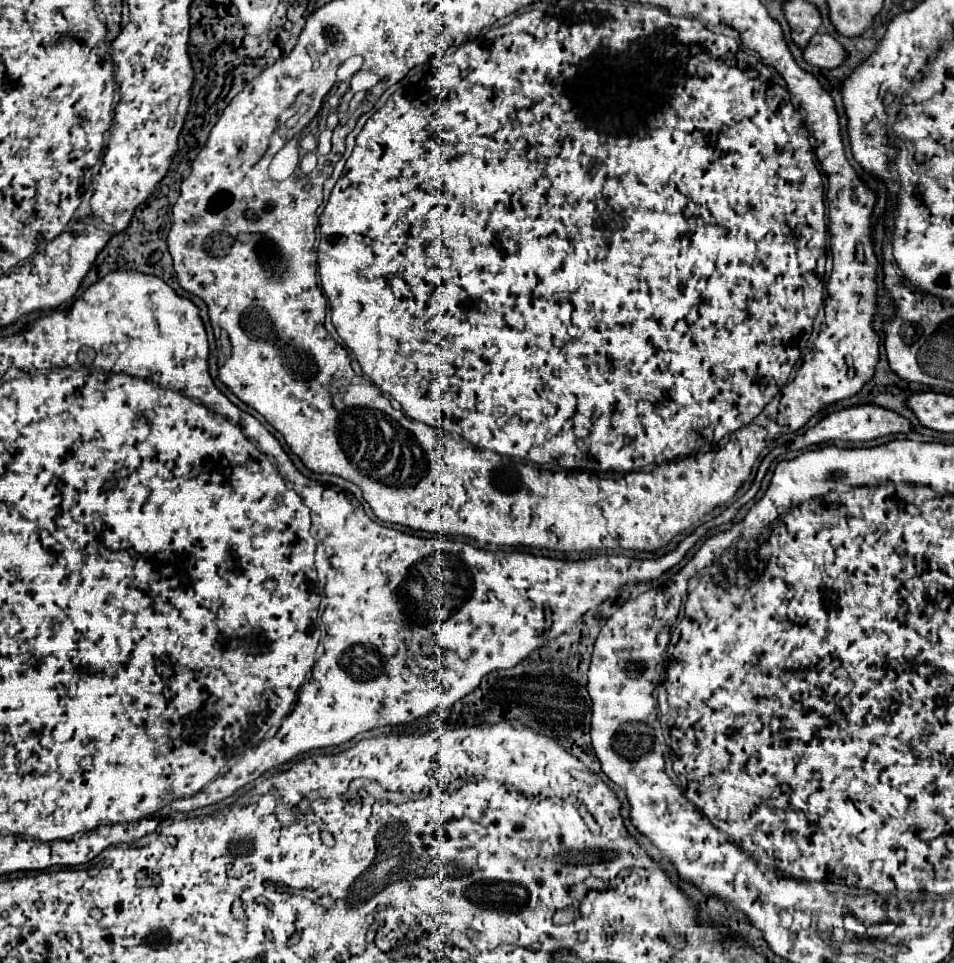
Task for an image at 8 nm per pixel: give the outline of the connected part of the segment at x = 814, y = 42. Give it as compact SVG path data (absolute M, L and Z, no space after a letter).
M815 33L803 49L803 59L821 69L835 69L837 65L841 65L845 61L845 57L847 57L847 53L839 45L839 41L835 41L827 33Z

